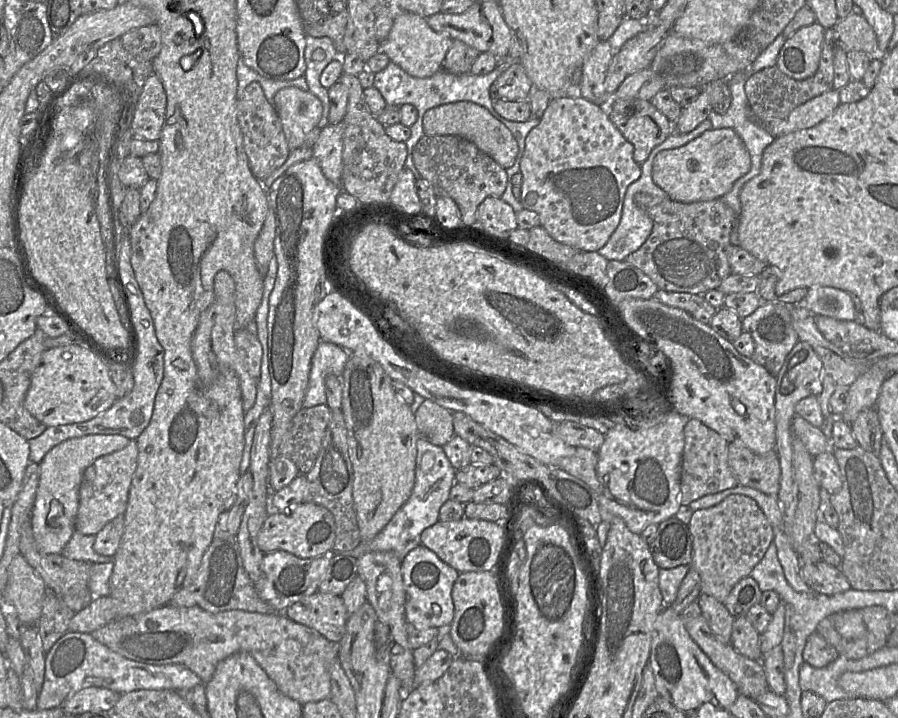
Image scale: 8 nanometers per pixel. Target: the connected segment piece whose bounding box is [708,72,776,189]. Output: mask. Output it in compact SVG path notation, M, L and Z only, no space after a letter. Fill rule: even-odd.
M744 72L735 73L728 78L728 86L732 94L729 109L722 114L712 109L708 117L714 129L731 128L735 130L750 153L751 169L734 183L732 189L738 189L740 185L742 189L748 181L759 174L764 150L776 139L753 117L745 92L747 79L747 73Z

